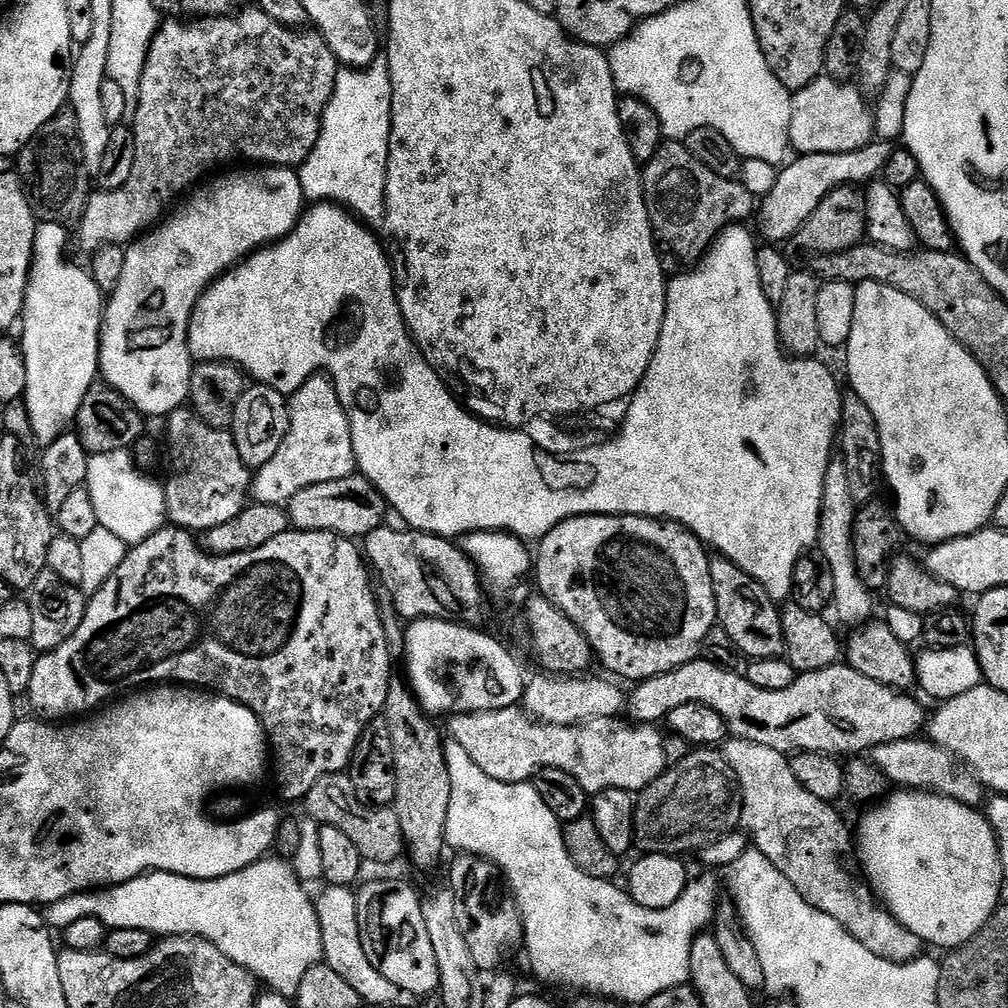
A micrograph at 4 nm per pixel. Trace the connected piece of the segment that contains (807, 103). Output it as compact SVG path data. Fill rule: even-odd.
M821 74L792 98L790 118L790 145L797 153L842 154L862 150L874 140L876 122L874 108L864 101L865 93L855 83L834 80ZM797 148L797 150L796 150Z

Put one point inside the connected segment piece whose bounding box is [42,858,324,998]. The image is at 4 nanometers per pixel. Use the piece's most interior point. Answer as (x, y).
(261, 917)

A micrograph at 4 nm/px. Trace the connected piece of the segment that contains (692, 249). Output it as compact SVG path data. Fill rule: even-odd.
M665 142L658 154L643 165L644 197L656 237L660 264L665 273L676 274L682 265L692 266L704 259L720 233L733 226L743 225L757 215L757 197L746 190L739 179L727 180L722 174L702 166L683 142Z

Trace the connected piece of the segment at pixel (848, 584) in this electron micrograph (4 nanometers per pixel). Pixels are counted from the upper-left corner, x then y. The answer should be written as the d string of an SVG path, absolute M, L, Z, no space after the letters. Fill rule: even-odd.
M833 458L826 472L826 486L822 488L822 514L820 515L820 538L818 550L830 562L830 578L834 578L832 604L836 608L835 619L844 624L859 626L867 624L877 615L873 589L867 588L858 574L854 554L854 522L858 505L850 494L850 478L843 459Z

